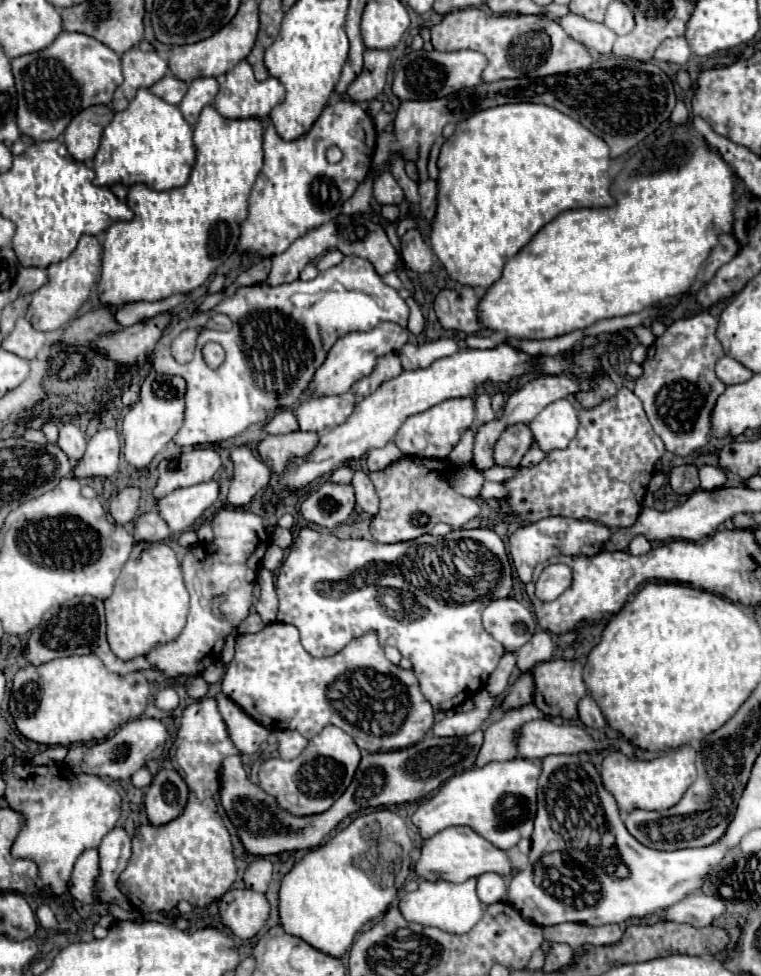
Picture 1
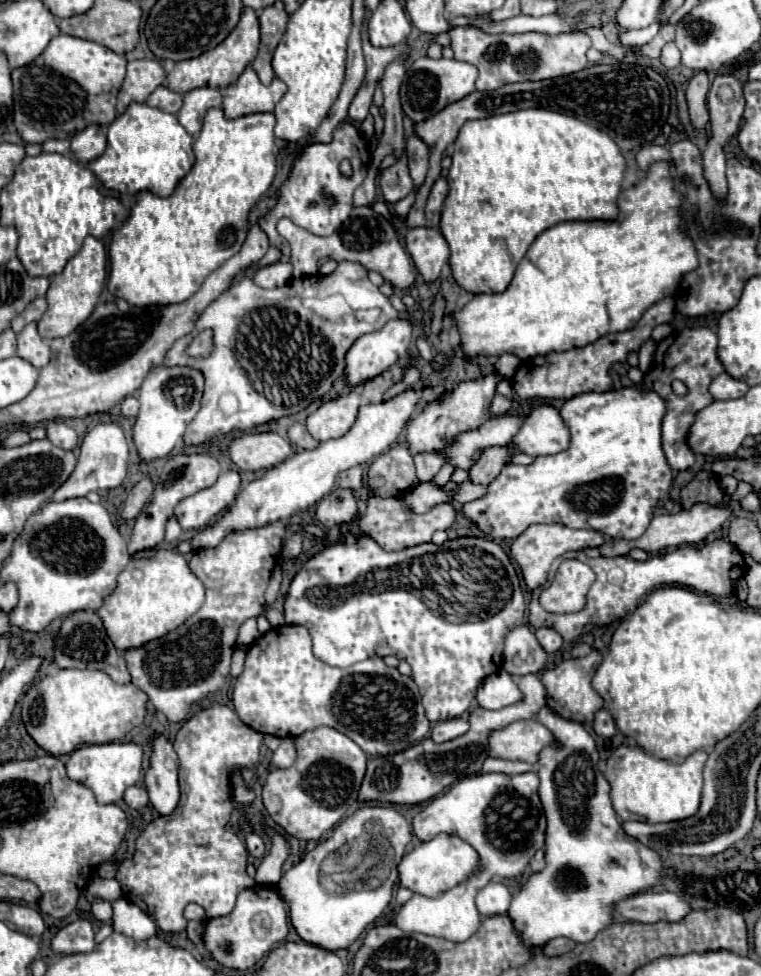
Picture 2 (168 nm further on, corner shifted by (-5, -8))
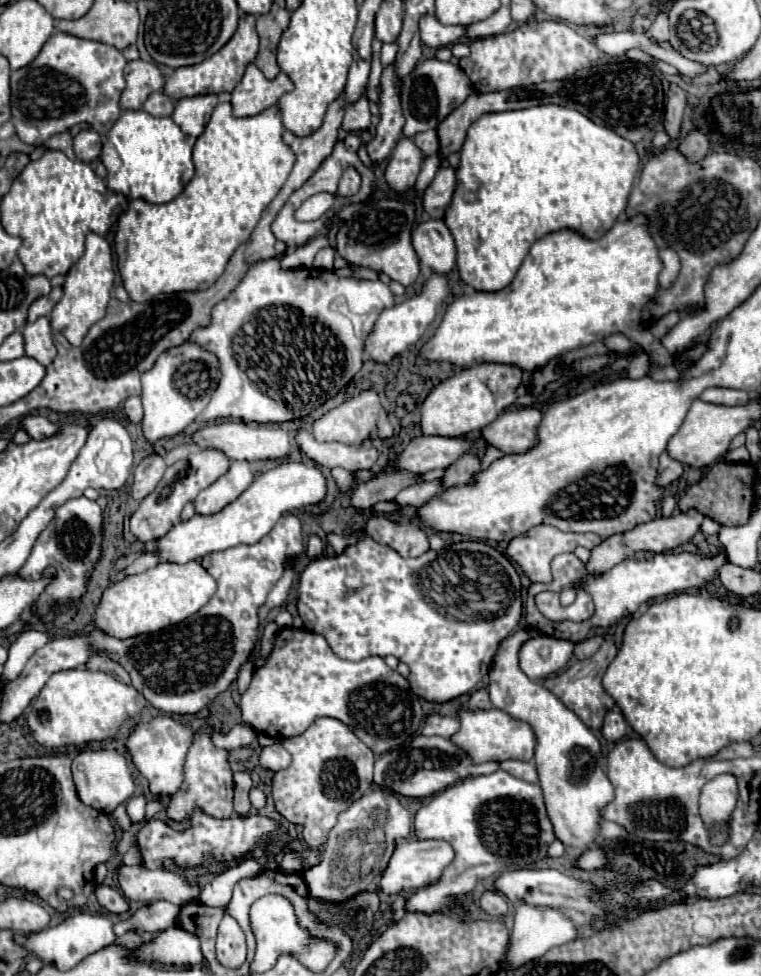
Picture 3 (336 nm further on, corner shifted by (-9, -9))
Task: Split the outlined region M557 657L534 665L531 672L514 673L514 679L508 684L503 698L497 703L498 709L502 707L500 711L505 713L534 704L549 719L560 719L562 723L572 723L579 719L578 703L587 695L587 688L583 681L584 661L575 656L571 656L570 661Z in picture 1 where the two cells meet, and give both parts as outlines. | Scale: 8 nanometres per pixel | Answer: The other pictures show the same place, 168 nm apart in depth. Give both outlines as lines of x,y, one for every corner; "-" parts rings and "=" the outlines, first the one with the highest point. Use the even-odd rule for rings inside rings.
571,656
570,661
557,659
557,657
538,663
531,669
535,683
533,704
549,719
572,723
579,719
578,703
587,695
587,688
583,681
584,661
575,656
=
531,672
514,673
514,679
508,684
503,698
497,703
498,709
502,707
502,713
511,710
522,709
525,705
533,704
535,683

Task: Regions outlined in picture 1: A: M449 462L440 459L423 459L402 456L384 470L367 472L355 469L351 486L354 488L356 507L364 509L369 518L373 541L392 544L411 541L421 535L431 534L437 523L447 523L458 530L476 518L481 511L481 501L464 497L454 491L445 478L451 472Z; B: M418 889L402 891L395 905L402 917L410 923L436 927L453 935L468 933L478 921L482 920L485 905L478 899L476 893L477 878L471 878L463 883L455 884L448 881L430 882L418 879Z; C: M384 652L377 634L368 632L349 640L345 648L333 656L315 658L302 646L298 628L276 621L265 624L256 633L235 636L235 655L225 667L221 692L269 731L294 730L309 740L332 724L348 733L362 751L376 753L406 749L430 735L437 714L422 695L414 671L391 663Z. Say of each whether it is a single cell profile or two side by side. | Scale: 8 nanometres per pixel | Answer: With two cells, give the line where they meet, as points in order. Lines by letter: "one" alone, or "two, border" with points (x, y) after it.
A: two, border (367, 472), (378, 499), (377, 511), (368, 517)
B: one
C: one

